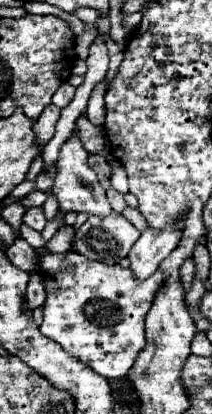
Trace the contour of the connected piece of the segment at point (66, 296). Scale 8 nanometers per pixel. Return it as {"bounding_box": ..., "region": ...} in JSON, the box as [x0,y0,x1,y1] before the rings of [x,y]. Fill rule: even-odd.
{"bounding_box":[39,250,163,380],"region":[[[75,250],[65,254],[43,254],[39,272],[45,286],[41,332],[57,342],[67,354],[81,360],[107,380],[127,376],[137,354],[145,346],[143,322],[163,276],[157,270],[147,280],[133,280],[129,268],[107,266]]]}

